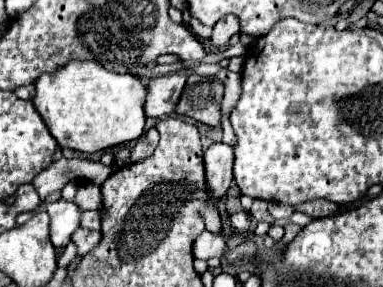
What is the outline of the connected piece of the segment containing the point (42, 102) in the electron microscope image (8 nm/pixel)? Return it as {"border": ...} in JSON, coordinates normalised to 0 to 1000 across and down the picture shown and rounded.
{"border":[[[180,213],[175,226],[154,233],[144,254],[112,254],[91,282],[86,366],[159,512],[180,512],[217,533],[253,533],[264,519],[321,505],[368,477],[379,449],[379,394],[373,394],[379,331],[384,331],[384,303],[373,275],[352,261],[290,254],[248,213]]]}

